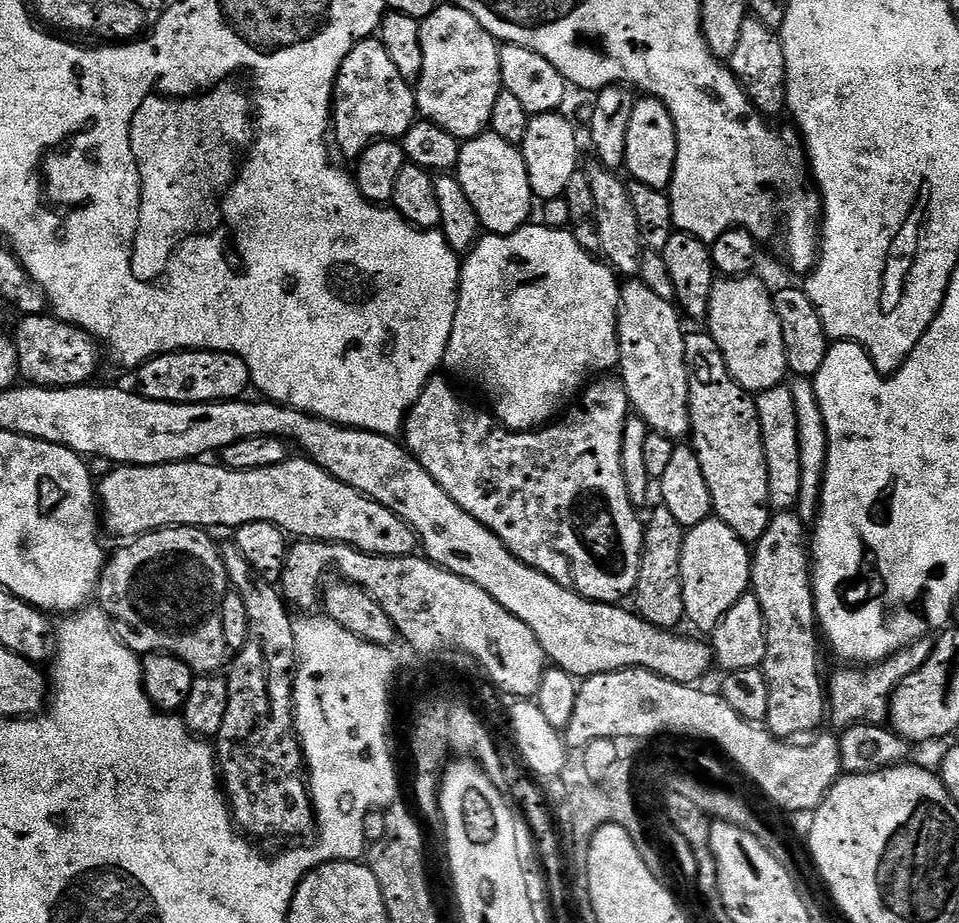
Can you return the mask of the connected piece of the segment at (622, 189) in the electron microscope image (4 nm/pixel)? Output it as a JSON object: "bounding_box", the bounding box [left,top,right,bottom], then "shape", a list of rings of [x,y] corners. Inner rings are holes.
{"bounding_box":[587,166,646,277],"shape":[[[603,166],[595,167],[589,167],[587,174],[590,178],[590,186],[594,186],[594,206],[596,207],[594,223],[600,239],[599,255],[603,257],[608,267],[619,273],[621,277],[639,277],[640,263],[646,248],[642,243],[638,214],[634,214],[634,206],[628,197],[628,184],[620,181],[615,171]],[[640,240],[642,245],[640,245]]]}

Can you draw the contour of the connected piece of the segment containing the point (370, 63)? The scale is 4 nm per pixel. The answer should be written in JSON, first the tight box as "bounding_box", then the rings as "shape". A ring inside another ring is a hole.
{"bounding_box":[330,38,417,158],"shape":[[[379,38],[358,41],[336,75],[336,91],[332,101],[330,132],[334,144],[336,136],[341,154],[355,158],[376,140],[402,138],[417,119],[413,85],[398,74],[398,66],[394,66],[390,54],[386,54],[386,46]]]}

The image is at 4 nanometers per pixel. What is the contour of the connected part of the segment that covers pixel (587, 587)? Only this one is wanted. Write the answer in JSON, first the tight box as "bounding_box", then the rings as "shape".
{"bounding_box":[402,374,645,604],"shape":[[[612,374],[593,379],[583,389],[584,404],[573,403],[559,419],[539,430],[512,432],[499,423],[491,411],[479,412],[474,405],[467,404],[446,381],[440,379],[429,380],[428,385],[422,390],[418,402],[414,402],[414,406],[404,417],[402,429],[403,443],[412,453],[413,458],[426,470],[426,474],[430,474],[430,478],[434,478],[434,482],[438,486],[442,486],[442,490],[446,490],[446,494],[450,494],[450,498],[454,498],[454,502],[458,502],[458,506],[462,506],[462,510],[466,510],[466,514],[478,518],[478,522],[482,522],[482,526],[486,526],[493,532],[526,566],[554,578],[554,582],[566,586],[571,592],[577,592],[587,600],[596,600],[600,604],[616,604],[623,601],[620,600],[623,596],[631,597],[635,593],[638,582],[645,521],[636,517],[637,505],[632,503],[630,494],[626,490],[626,482],[622,478],[622,430],[630,415],[628,391],[623,380]]]}

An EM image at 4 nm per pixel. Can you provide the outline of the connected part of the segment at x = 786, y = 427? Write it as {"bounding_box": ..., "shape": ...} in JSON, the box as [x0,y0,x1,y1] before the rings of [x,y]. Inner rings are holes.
{"bounding_box":[755,383,802,513],"shape":[[[787,383],[774,386],[755,397],[758,422],[762,430],[762,446],[766,450],[768,471],[768,507],[773,513],[790,512],[799,505],[802,492],[802,450],[798,444],[798,410],[794,410],[794,394]]]}

